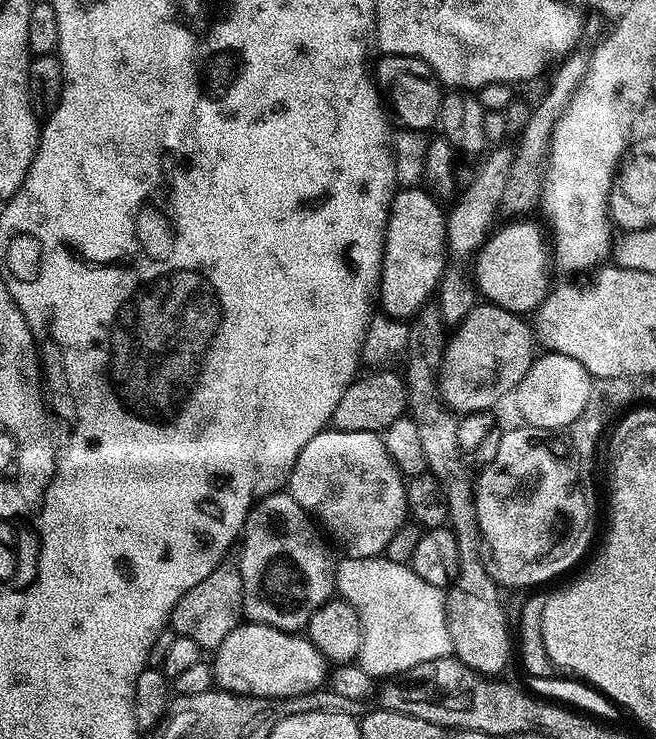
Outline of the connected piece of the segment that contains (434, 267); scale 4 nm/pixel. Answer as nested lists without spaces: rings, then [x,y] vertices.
[[[423,187],[405,188],[397,191],[392,197],[392,211],[388,214],[388,229],[384,235],[384,261],[380,267],[380,287],[378,304],[385,313],[395,318],[412,318],[422,305],[429,301],[432,293],[440,283],[440,277],[446,271],[446,241],[444,238],[444,222],[446,212],[435,196]]]

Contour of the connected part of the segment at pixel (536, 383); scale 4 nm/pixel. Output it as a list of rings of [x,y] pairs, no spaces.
[[[545,351],[532,361],[530,370],[516,384],[514,399],[516,408],[525,425],[549,430],[568,430],[572,423],[586,407],[590,399],[590,390],[594,377],[582,366],[582,362],[574,362],[574,358],[566,358],[566,354]]]

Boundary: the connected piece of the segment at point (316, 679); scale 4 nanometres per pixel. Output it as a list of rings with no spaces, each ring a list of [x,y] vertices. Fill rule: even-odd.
[[[241,622],[214,650],[211,657],[212,675],[223,691],[237,692],[239,696],[297,696],[303,692],[315,692],[326,680],[324,656],[308,641],[307,635],[283,632],[265,624]]]

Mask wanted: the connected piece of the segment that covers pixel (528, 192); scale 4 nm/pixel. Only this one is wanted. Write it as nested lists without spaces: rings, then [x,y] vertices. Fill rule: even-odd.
[[[577,54],[569,55],[567,58],[559,61],[560,69],[552,76],[552,85],[548,88],[548,93],[540,100],[540,105],[535,105],[532,108],[530,118],[526,122],[526,126],[518,134],[520,140],[517,144],[514,144],[514,151],[512,154],[512,161],[510,162],[510,174],[506,178],[506,187],[502,190],[502,198],[500,199],[500,212],[506,214],[509,212],[509,217],[516,218],[519,212],[528,212],[533,207],[537,207],[538,199],[540,196],[540,190],[542,187],[542,175],[546,167],[546,159],[550,152],[550,143],[552,138],[553,126],[556,124],[560,114],[565,106],[568,105],[570,97],[577,85],[580,84],[582,77],[584,77],[584,70],[586,67],[585,57],[582,55],[576,56]]]

